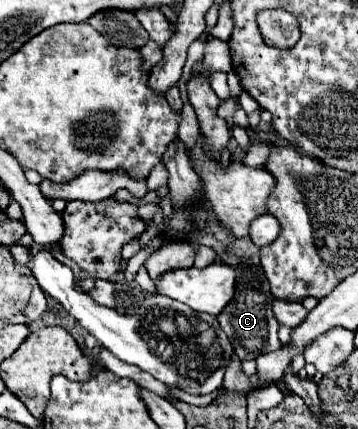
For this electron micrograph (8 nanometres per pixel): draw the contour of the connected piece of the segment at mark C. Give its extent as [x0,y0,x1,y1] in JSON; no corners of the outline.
[190,212,282,360]

